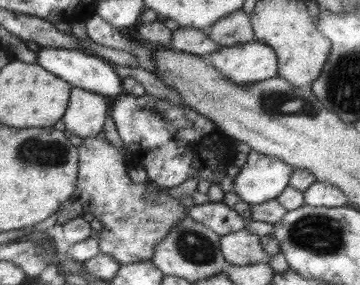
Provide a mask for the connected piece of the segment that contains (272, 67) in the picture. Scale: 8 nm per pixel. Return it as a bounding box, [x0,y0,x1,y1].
[206,39,278,85]

